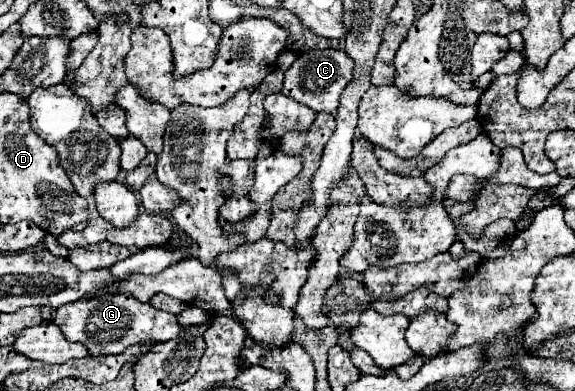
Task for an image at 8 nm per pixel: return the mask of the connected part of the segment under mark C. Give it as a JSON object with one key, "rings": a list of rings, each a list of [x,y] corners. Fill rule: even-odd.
{"rings":[[[310,50],[300,54],[294,60],[294,64],[284,72],[282,94],[300,104],[306,104],[316,112],[336,114],[340,94],[348,86],[352,74],[354,74],[354,62],[344,50]]]}

